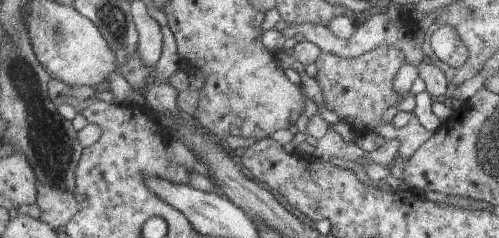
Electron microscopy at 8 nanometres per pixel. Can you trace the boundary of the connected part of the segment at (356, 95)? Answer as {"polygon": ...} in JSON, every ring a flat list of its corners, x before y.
{"polygon":[[393,45,380,46,363,56,350,59,343,59,342,56,323,53,315,62,318,70,315,80,320,87,327,109,335,112,343,122,347,122,355,133,372,133,384,123,383,112,387,112,391,106,397,106,401,102,401,98,394,87,394,80,400,68,406,62,407,54,405,50,401,50,401,48,394,47]]}

